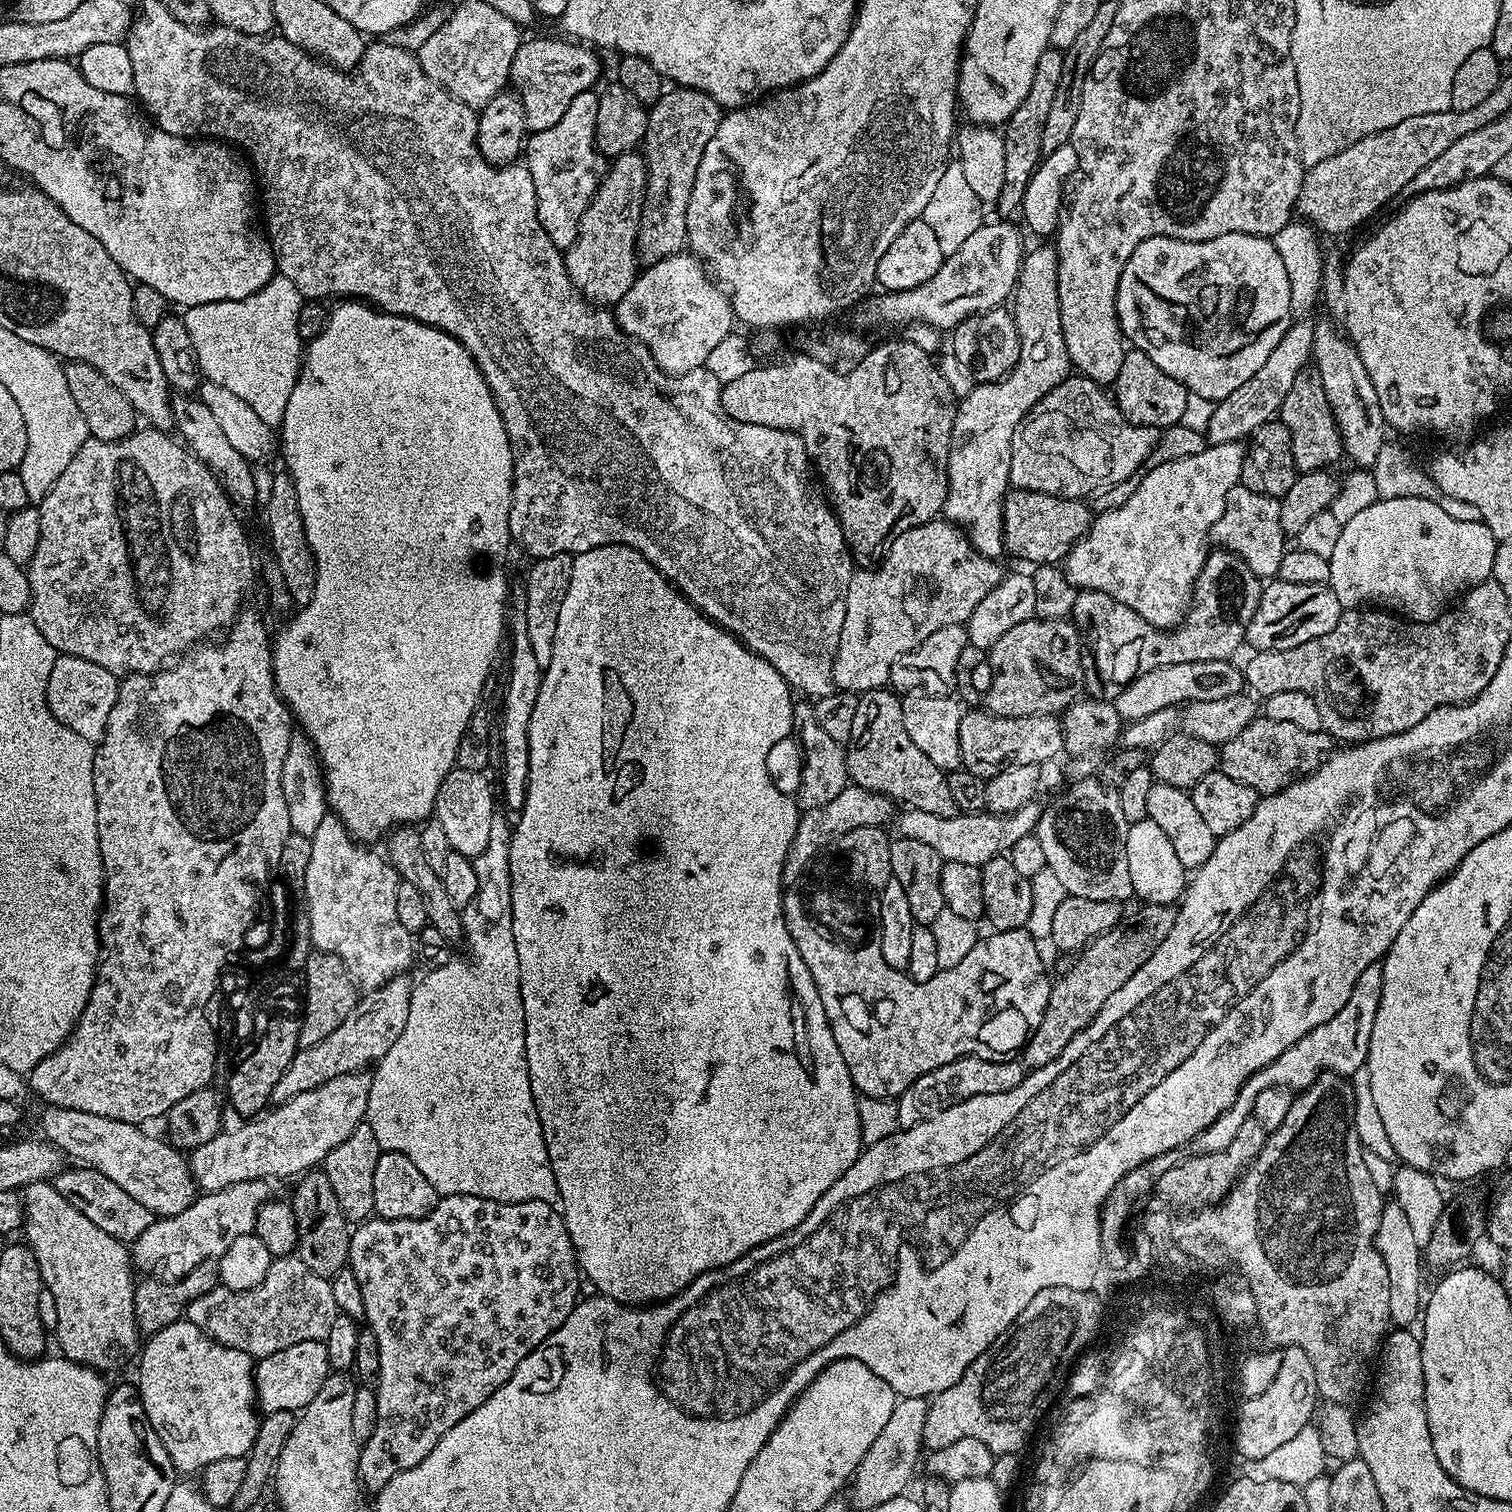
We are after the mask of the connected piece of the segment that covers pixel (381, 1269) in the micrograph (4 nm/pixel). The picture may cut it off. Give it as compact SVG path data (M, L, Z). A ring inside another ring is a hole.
M446 1196L436 1203L434 1210L429 1216L424 1216L421 1220L382 1220L379 1218L369 1218L357 1223L351 1229L350 1235L352 1241L350 1242L350 1250L348 1251L347 1267L352 1268L354 1270L354 1278L358 1278L358 1286L362 1289L364 1320L366 1321L367 1327L374 1330L374 1338L378 1338L380 1372L376 1375L374 1381L374 1391L376 1401L378 1402L378 1422L374 1426L374 1434L369 1440L363 1441L360 1449L360 1482L369 1493L375 1494L379 1492L382 1486L386 1486L386 1482L390 1482L390 1478L394 1478L394 1474L402 1474L402 1470L410 1470L410 1466L418 1466L418 1462L422 1462L422 1458L426 1458L426 1454L430 1454L430 1450L434 1450L434 1446L438 1446L438 1442L446 1434L446 1430L450 1430L458 1422L462 1422L462 1418L466 1418L466 1414L478 1410L478 1406L482 1406L482 1402L486 1402L486 1398L490 1398L490 1394L494 1394L494 1390L498 1390L507 1382L510 1374L514 1374L514 1370L518 1370L518 1362L522 1362L522 1358L526 1358L526 1354L530 1354L530 1350L537 1348L546 1337L554 1334L554 1330L558 1330L558 1326L562 1326L562 1322L566 1322L566 1318L574 1310L574 1306L578 1303L578 1297L581 1295L579 1292L580 1280L582 1284L582 1273L579 1264L576 1263L576 1251L570 1242L570 1234L564 1225L563 1215L553 1205L542 1202L541 1200L527 1200L526 1202L518 1202L517 1204L507 1204L506 1202L487 1200L486 1198L478 1198L477 1196Z

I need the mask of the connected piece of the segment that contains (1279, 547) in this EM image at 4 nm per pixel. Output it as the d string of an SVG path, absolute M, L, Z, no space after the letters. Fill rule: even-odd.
M1236 484L1226 498L1222 518L1214 522L1210 540L1216 548L1224 548L1228 552L1238 554L1261 581L1268 582L1278 577L1278 566L1282 566L1282 558L1286 551L1286 534L1282 530L1279 499L1258 494L1244 484Z

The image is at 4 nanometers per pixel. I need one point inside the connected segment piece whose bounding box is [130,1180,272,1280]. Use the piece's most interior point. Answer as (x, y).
(175, 1244)

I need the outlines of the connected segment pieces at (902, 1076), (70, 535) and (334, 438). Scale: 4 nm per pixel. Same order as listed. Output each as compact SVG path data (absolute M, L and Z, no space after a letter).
M1027 928L993 931L991 935L985 940L984 937L977 939L974 950L970 950L958 966L943 969L930 978L930 982L921 984L894 970L894 966L886 966L886 958L882 958L882 952L876 952L876 948L864 948L864 952L848 952L846 948L844 952L838 952L846 954L844 960L832 960L836 956L826 944L810 948L814 942L798 942L798 954L802 954L810 978L814 978L834 1042L838 1042L838 1050L842 1050L842 1058L846 1058L846 1070L850 1070L852 1085L860 1096L895 1101L906 1086L922 1078L922 1074L946 1066L946 1062L954 1062L963 1056L1007 1060L1023 1049L1034 1030L1038 1030L1038 1022L1042 1022L1053 981L1048 980L1044 960L1036 949L1039 948L1037 941L1032 939Z
M151 426L141 427L139 430L132 432L126 438L121 440L94 440L89 438L78 450L78 454L74 454L74 458L70 458L70 466L66 466L66 470L62 470L62 474L58 474L58 482L54 482L54 486L44 495L43 500L39 501L40 510L40 537L38 538L38 550L34 550L34 558L26 566L28 573L28 581L30 582L30 594L32 602L30 605L30 615L34 626L38 626L38 630L42 630L42 638L46 638L46 642L50 642L50 646L54 646L54 650L61 656L73 656L74 658L86 658L86 662L94 662L97 666L103 666L105 670L110 670L117 678L126 676L146 676L149 672L159 672L173 658L179 658L189 650L197 647L201 642L207 641L215 632L223 633L231 628L233 620L240 615L244 600L244 595L252 588L252 576L254 580L254 564L252 568L252 548L248 545L248 536L244 533L244 528L240 525L240 520L236 517L237 509L234 507L228 495L224 492L224 487L216 480L216 475L205 466L179 439L171 440L173 437L166 432L160 432L157 428Z
M340 302L328 313L328 321L318 334L318 338L307 341L306 351L302 356L302 367L300 377L294 382L294 390L290 392L290 402L286 402L286 414L282 418L278 429L278 448L284 452L284 464L287 475L292 477L292 485L296 491L298 510L302 518L302 526L306 530L306 542L312 551L312 557L316 559L316 585L314 586L314 598L310 598L308 604L299 609L300 612L280 633L275 633L272 640L272 677L276 683L276 690L280 693L283 703L287 704L289 712L292 713L295 723L306 733L312 745L320 757L320 767L324 773L324 790L328 798L328 807L340 821L353 840L357 842L370 842L387 837L388 833L401 826L416 826L427 821L433 815L438 790L452 769L456 767L456 755L458 754L458 742L462 742L462 734L470 722L470 718L476 713L478 705L486 692L486 685L489 683L488 675L492 672L492 663L500 652L500 643L506 640L506 609L508 607L508 594L510 591L510 579L504 573L504 551L512 540L510 534L510 506L512 505L512 447L510 438L506 434L506 426L502 414L498 410L496 400L492 396L490 386L478 370L474 358L464 349L458 341L450 334L442 330L432 328L417 320L411 320L405 316L395 316L389 312L382 312L364 302Z

